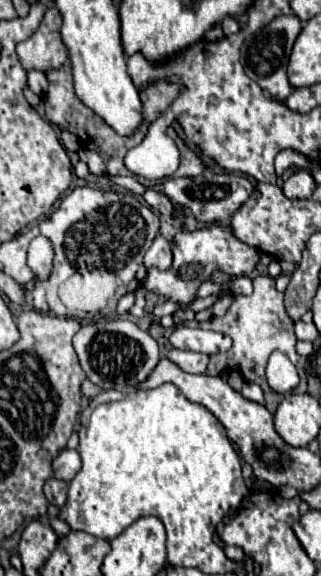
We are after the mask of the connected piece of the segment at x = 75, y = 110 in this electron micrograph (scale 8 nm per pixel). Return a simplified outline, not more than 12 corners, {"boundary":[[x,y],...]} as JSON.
{"boundary":[[71,63],[49,69],[47,119],[127,175],[131,137],[119,137],[77,99]]}

